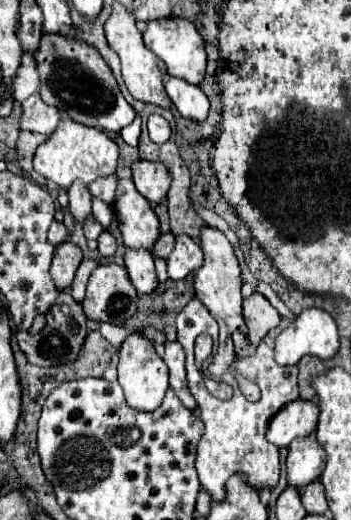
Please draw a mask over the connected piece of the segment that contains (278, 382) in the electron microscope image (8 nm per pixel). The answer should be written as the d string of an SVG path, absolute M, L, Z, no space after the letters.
M192 298L182 312L176 316L176 326L178 326L178 342L186 352L186 374L188 374L188 386L192 396L196 398L196 404L200 408L200 420L204 422L204 436L198 442L198 454L196 454L196 470L200 476L200 484L210 492L214 500L222 500L226 496L224 484L232 474L246 474L248 482L252 486L268 486L272 488L278 482L280 476L280 456L278 456L278 446L270 444L266 440L266 430L270 420L278 410L282 410L288 402L298 400L298 368L296 366L278 366L274 362L274 350L266 344L260 342L256 352L246 358L236 358L232 362L232 368L248 378L250 382L260 386L260 400L250 402L246 396L240 392L238 382L232 372L226 372L228 384L234 388L234 396L230 400L218 400L214 398L206 386L204 386L204 374L196 368L194 362L194 340L198 334L210 334L214 338L214 344L218 346L218 324L206 310L206 306L198 300Z

